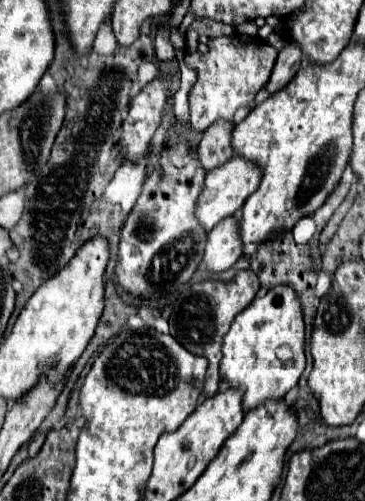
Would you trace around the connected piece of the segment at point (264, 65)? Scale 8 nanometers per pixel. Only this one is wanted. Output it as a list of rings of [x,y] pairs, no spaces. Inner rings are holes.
[[[244,34],[212,38],[208,48],[208,54],[186,54],[186,62],[198,72],[198,80],[190,92],[190,126],[194,134],[206,132],[218,120],[232,122],[238,108],[252,106],[254,96],[266,86],[278,56],[278,50],[266,40]]]

